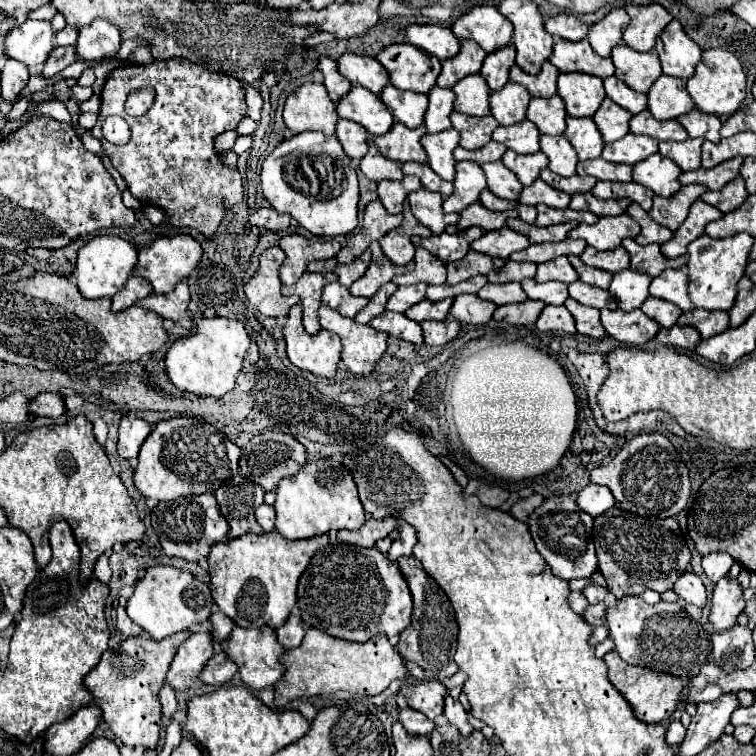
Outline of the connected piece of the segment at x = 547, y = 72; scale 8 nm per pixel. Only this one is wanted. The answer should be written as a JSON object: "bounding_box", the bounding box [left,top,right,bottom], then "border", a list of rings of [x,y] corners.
{"bounding_box":[510,62,560,98],"border":[[[544,62],[542,70],[538,74],[526,74],[518,66],[512,66],[510,70],[510,80],[516,84],[522,84],[528,88],[532,98],[550,98],[556,94],[556,80],[558,80],[560,70],[554,68],[554,64]]]}

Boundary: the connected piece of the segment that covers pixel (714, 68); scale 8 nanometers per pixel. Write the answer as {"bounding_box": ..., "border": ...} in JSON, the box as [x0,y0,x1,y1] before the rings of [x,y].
{"bounding_box":[688,48,746,116],"border":[[[722,48],[702,52],[696,72],[688,80],[688,94],[692,96],[696,108],[706,114],[716,114],[716,116],[734,114],[740,108],[742,100],[746,98],[746,74],[740,60],[732,52]]]}

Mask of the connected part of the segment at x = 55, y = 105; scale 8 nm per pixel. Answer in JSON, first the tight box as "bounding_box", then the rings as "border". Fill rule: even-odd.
{"bounding_box":[32,100,72,124],"border":[[[48,100],[48,102],[40,104],[40,106],[32,112],[32,118],[38,116],[38,114],[50,116],[50,118],[54,118],[54,120],[62,120],[62,122],[66,122],[66,124],[72,124],[72,116],[68,114],[66,106],[64,106],[62,102],[58,102],[58,100]]]}

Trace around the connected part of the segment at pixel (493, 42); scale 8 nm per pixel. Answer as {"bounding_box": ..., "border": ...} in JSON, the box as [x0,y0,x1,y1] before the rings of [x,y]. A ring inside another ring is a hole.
{"bounding_box":[452,6,512,52],"border":[[[476,6],[452,26],[462,40],[476,40],[486,52],[496,52],[510,44],[512,24],[494,6]]]}

